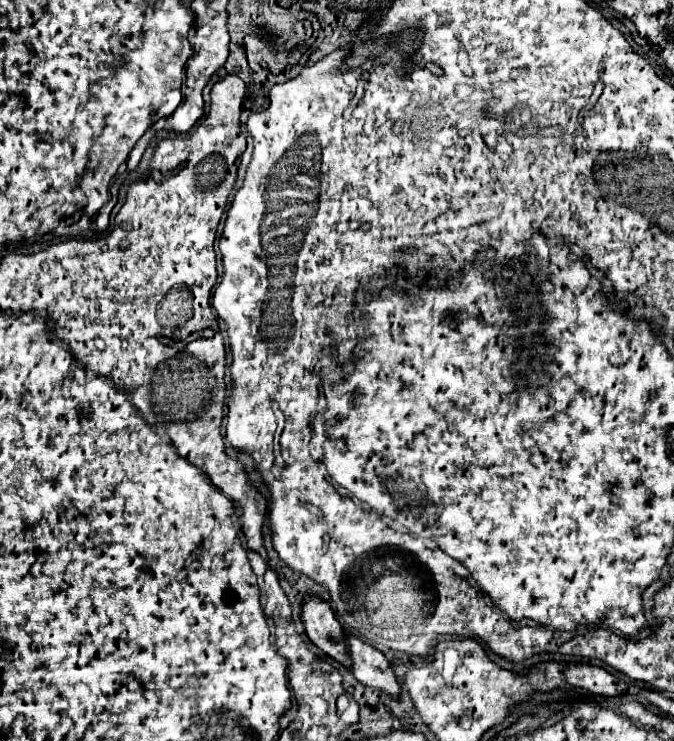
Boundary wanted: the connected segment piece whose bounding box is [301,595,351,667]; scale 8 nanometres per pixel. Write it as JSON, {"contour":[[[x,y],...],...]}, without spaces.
{"contour":[[[305,595],[301,607],[301,623],[305,627],[307,637],[323,653],[327,653],[341,665],[351,667],[351,659],[343,643],[343,627],[335,619],[327,601],[319,599],[317,595]]]}

